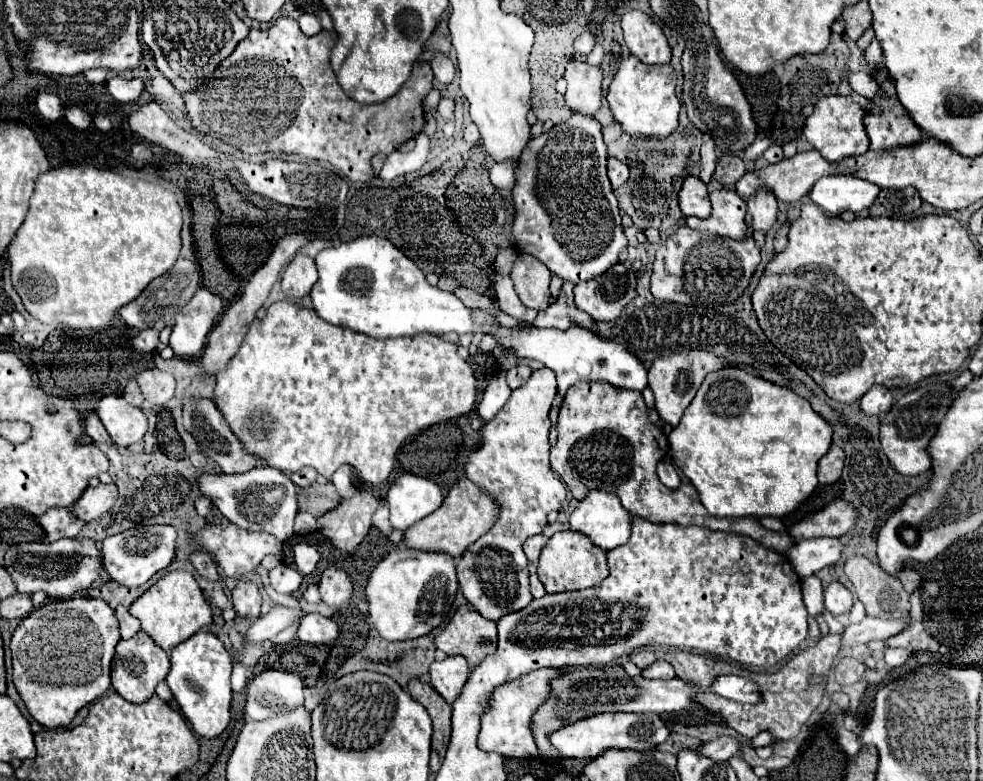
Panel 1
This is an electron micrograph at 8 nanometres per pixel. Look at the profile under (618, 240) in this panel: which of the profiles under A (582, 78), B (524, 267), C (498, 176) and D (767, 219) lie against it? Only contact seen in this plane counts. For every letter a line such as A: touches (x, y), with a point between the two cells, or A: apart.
A: touches (579, 112)
B: touches (538, 260)
C: touches (515, 178)
D: apart

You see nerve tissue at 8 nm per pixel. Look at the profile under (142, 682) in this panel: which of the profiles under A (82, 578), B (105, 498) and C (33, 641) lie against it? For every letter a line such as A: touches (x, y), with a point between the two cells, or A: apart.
A: apart
B: apart
C: touches (111, 663)

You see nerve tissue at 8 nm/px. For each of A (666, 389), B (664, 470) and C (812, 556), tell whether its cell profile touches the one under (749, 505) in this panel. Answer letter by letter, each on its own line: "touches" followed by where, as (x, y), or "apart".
A: touches (697, 392)
B: touches (672, 461)
C: apart

